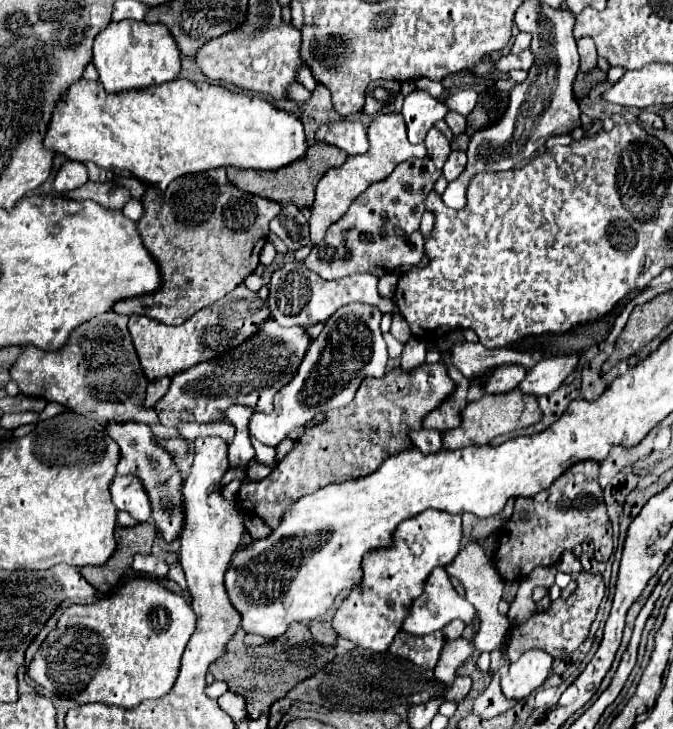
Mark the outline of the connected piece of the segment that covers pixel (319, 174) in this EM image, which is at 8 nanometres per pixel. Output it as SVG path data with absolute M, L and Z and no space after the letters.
M315 142L313 146L309 146L307 156L303 160L297 160L295 164L291 164L291 168L281 168L279 172L251 172L251 170L241 170L241 168L227 168L227 176L229 176L231 184L239 186L241 190L245 190L249 194L273 200L281 206L295 204L297 208L311 208L317 182L323 178L323 174L327 170L341 166L345 160L347 160L347 154L343 150L331 148L329 144Z

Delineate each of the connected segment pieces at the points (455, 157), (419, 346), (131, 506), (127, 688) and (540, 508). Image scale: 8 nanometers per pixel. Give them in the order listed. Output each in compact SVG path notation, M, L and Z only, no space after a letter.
M453 150L453 152L449 154L445 166L443 166L443 176L447 178L447 182L457 180L459 174L465 170L465 164L467 164L467 156L465 156L465 152L461 152L461 150Z
M409 338L409 342L405 344L403 348L403 356L401 356L401 368L405 372L413 370L413 368L419 368L425 364L425 354L427 354L427 348L425 348L425 342L423 340L415 340L415 338Z
M115 476L111 496L117 510L131 514L137 522L147 522L151 518L151 502L147 500L147 492L143 492L143 484L139 484L135 476Z
M133 578L125 586L121 586L111 596L105 596L91 606L71 606L63 612L59 624L41 644L35 660L29 664L29 676L41 688L51 694L71 698L77 704L101 702L109 706L135 708L147 698L165 696L179 672L181 654L185 650L187 640L193 634L193 610L181 594L173 594L165 590L151 578Z
M585 460L567 470L567 476L559 476L547 492L539 496L515 500L515 512L507 520L503 536L499 540L499 550L493 558L495 570L505 582L523 580L537 566L553 566L565 550L573 550L585 538L591 538L595 552L603 554L607 560L613 552L613 530L603 504L603 490L597 482L599 464Z

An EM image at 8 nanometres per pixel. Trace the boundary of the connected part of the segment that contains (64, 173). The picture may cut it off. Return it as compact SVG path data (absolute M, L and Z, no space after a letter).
M65 162L55 178L55 192L69 192L87 182L87 168L79 162Z

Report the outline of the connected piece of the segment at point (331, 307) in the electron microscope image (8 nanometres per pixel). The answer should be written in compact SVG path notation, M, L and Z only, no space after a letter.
M289 260L281 268L277 268L271 276L267 308L277 324L303 326L303 328L327 320L339 308L353 304L353 302L375 306L383 314L399 314L399 308L393 300L379 296L377 282L379 282L379 278L375 274L353 274L353 276L347 276L341 280L323 280L321 276L311 272L303 262Z

